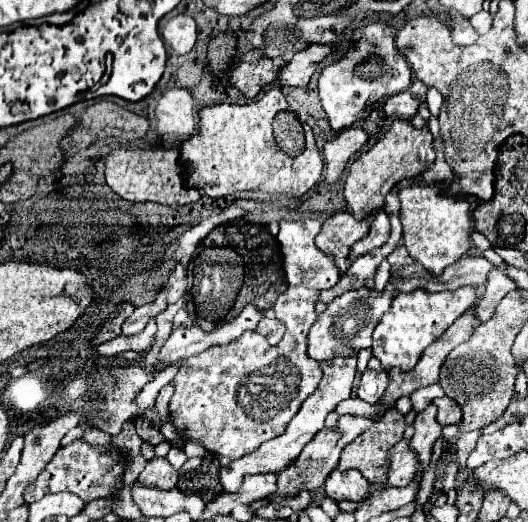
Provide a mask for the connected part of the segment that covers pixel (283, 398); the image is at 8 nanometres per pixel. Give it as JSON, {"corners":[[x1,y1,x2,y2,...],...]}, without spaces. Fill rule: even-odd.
{"corners":[[281,219,279,243,285,257,285,281,289,283,283,293,279,293,273,309,275,317,283,317,287,327,283,339,271,347,257,331,245,331,237,341,229,345,215,345,199,355,193,355,183,361,179,373,175,375,175,393,169,401,171,423,177,427,181,437,201,441,211,453,225,455,229,459,239,459,251,451,255,451,263,441,273,439,285,431,293,415,299,411,301,403,317,389,321,381,321,365,307,355,307,333,315,315,315,301,319,289,329,289,337,283,339,269,335,265,335,257,331,253,323,253,315,245,315,237,321,229,319,219,301,219,301,221,285,221]]}

